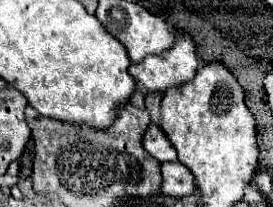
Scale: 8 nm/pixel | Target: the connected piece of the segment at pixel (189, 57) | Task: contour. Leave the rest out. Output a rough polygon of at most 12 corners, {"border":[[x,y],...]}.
{"border":[[175,31],[175,45],[133,63],[129,73],[149,91],[193,79],[195,41]]}

